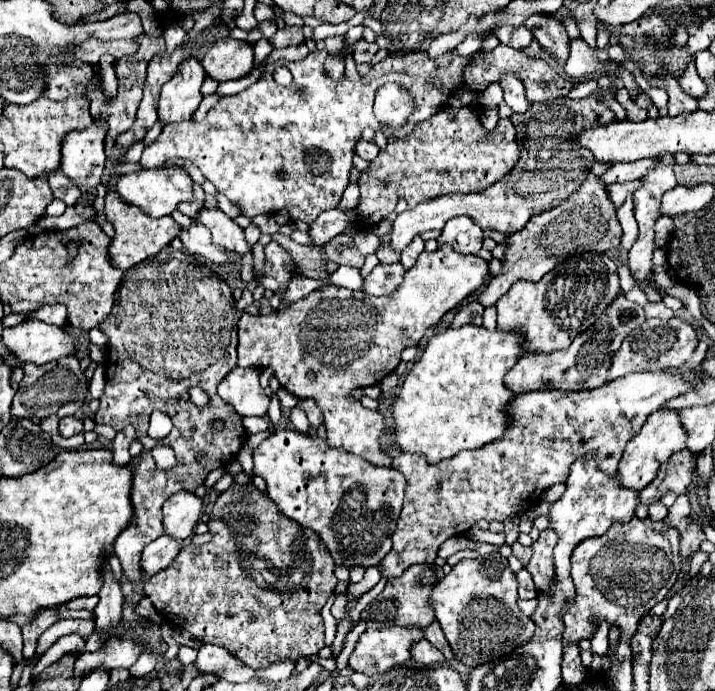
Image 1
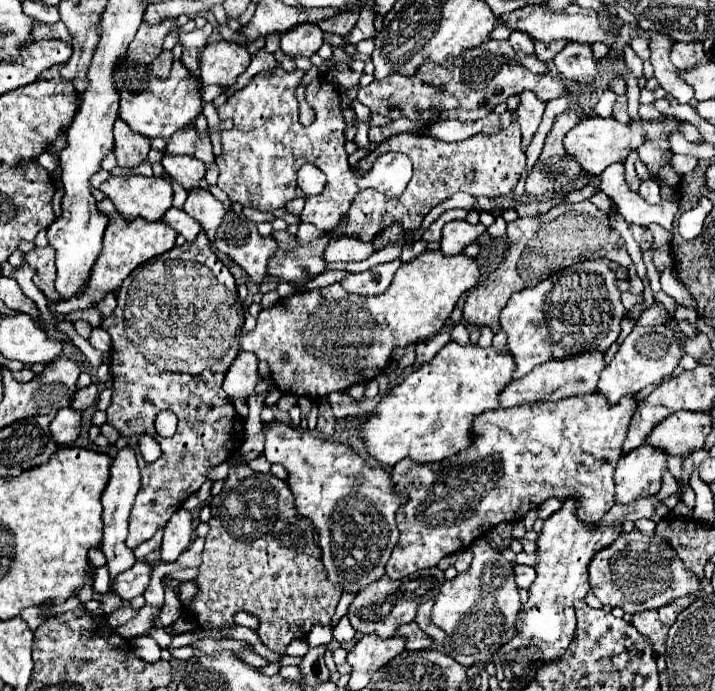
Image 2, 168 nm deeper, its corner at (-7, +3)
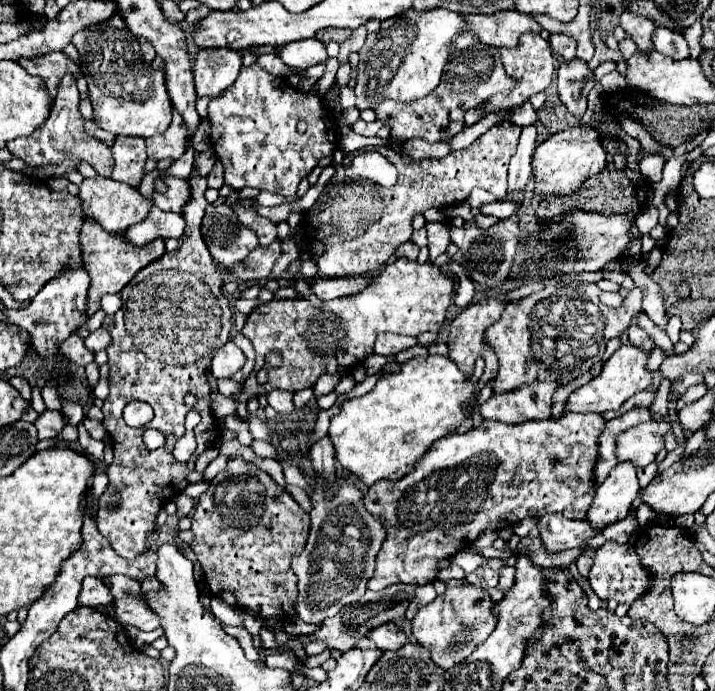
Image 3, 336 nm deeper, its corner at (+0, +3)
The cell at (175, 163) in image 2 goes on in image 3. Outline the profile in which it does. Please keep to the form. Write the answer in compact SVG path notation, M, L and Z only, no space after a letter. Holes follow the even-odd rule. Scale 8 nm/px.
M174 110L170 128L158 136L146 140L148 158L162 160L162 158L180 158L186 152L186 128L182 116Z

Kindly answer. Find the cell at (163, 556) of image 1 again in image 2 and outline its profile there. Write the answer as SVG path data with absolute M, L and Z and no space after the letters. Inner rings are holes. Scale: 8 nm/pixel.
M139 560L133 568L123 572L121 576L117 576L113 588L121 596L121 600L131 602L135 596L143 594L143 590L147 588L147 584L151 580L151 572L153 572L153 564L147 560Z

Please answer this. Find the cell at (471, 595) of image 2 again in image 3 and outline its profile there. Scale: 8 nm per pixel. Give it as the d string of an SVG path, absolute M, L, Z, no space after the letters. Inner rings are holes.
M478 586L448 588L444 596L438 596L428 606L422 606L412 620L414 638L430 652L430 658L440 668L452 668L474 652L496 628L496 618L492 614L492 602L486 590Z

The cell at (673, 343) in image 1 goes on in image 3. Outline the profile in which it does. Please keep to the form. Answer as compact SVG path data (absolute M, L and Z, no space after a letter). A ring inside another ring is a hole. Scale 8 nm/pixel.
M630 342L622 344L620 350L614 352L614 356L606 362L602 372L594 380L590 380L586 386L574 390L568 396L566 410L568 412L596 412L596 414L604 414L606 410L618 410L630 396L634 396L640 390L646 390L650 382L654 380L654 374L646 370L646 362L648 362L646 352L632 346Z

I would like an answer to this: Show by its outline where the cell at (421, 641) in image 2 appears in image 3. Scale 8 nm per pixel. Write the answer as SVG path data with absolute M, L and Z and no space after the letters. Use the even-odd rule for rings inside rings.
M382 624L378 628L372 628L368 636L380 650L398 650L408 642L408 636L404 630L398 630L396 624Z

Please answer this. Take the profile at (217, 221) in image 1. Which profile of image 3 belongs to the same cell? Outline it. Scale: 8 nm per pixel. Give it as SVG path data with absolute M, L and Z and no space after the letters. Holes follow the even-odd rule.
M158 168L144 176L144 180L140 184L140 190L150 202L154 202L154 206L158 206L162 210L168 210L168 212L182 212L184 204L190 200L188 182L182 180L182 178L176 178L168 172L162 172ZM156 180L162 180L166 184L166 192L156 190L156 186L154 186Z

